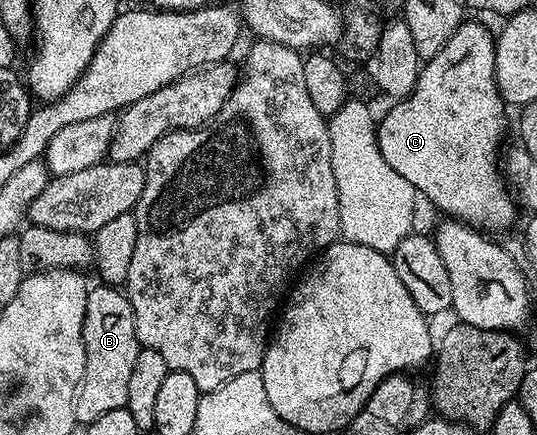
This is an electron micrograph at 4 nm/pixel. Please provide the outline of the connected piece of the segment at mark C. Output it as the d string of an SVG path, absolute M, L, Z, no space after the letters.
M462 20L461 26L451 35L451 39L447 39L447 43L443 43L443 47L435 56L428 58L421 66L421 72L417 74L417 85L409 93L408 97L400 98L385 113L385 118L377 121L377 146L383 155L383 159L391 167L395 167L395 171L399 171L399 175L403 175L403 179L407 179L407 183L411 183L418 191L422 198L425 197L437 209L445 212L446 218L454 221L463 221L466 225L473 226L478 231L490 231L489 229L509 229L513 225L513 220L519 214L519 206L503 176L502 170L499 168L499 153L497 157L497 147L501 143L501 136L505 133L505 121L501 116L507 110L506 102L501 99L501 92L497 90L497 80L495 79L495 37L491 32L488 33L483 26L477 21Z

